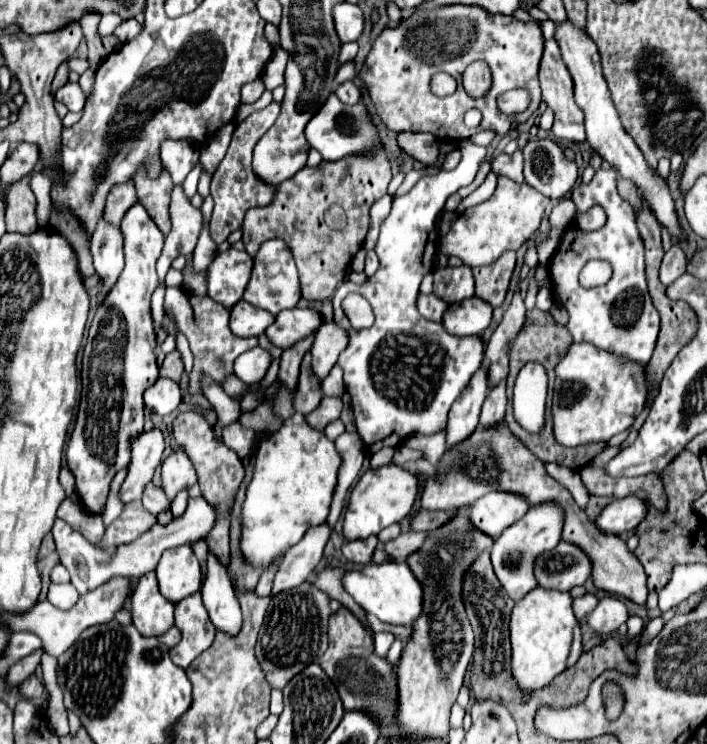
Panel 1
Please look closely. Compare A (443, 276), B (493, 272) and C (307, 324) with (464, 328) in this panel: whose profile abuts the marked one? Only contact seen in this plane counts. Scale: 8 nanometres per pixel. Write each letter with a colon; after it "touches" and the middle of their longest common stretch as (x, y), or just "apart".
A: touches (463, 300)
B: touches (484, 299)
C: apart

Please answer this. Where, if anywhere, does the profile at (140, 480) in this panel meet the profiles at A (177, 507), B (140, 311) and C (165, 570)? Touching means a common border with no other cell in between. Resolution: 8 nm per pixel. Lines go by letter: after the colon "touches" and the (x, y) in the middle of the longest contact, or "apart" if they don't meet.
A: apart
B: touches (130, 447)
C: apart

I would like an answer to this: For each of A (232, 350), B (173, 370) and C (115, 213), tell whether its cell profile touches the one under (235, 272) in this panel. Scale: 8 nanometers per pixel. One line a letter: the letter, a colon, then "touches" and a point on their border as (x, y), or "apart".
A: touches (218, 301)
B: apart
C: apart

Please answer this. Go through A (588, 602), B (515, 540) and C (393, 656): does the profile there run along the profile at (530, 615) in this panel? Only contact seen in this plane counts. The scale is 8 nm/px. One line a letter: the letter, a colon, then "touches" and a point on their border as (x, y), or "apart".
A: touches (573, 611)
B: touches (525, 594)
C: apart

